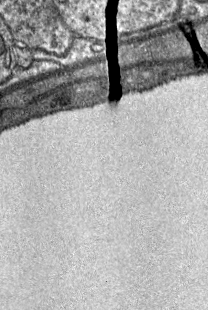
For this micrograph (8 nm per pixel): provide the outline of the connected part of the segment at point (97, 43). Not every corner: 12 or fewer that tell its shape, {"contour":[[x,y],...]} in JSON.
{"contour":[[74,36],[63,55],[30,49],[34,60],[67,67],[101,56],[122,37]]}

